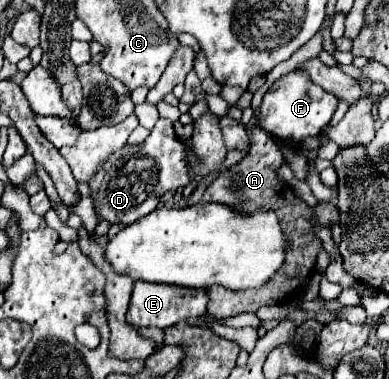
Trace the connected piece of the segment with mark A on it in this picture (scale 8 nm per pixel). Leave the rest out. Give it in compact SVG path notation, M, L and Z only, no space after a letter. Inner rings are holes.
M254 130L254 148L250 148L248 156L244 160L240 160L238 164L226 168L206 188L206 192L202 196L204 202L218 202L240 214L272 210L272 212L276 212L280 226L282 226L282 234L286 238L286 258L284 258L282 268L260 288L232 292L224 286L210 286L206 290L210 296L208 314L214 318L230 318L230 316L236 316L242 312L256 312L260 306L284 304L286 298L290 296L290 292L292 292L292 296L298 294L300 284L312 274L312 270L316 266L316 256L322 250L322 242L316 238L316 234L312 230L312 222L318 220L320 224L330 226L332 222L340 220L338 208L334 202L324 202L316 208L310 208L306 202L298 200L298 196L292 192L292 188L288 184L284 184L276 174L276 168L280 168L282 164L284 164L284 156L282 156L278 144L264 130Z

